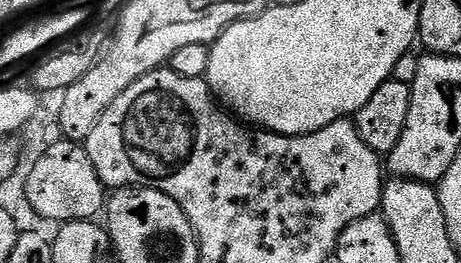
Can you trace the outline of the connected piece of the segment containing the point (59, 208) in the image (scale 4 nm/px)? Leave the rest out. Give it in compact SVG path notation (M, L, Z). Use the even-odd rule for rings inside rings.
M68 139L50 146L24 182L29 206L55 224L91 221L103 213L108 199L107 189L90 161L87 147Z

